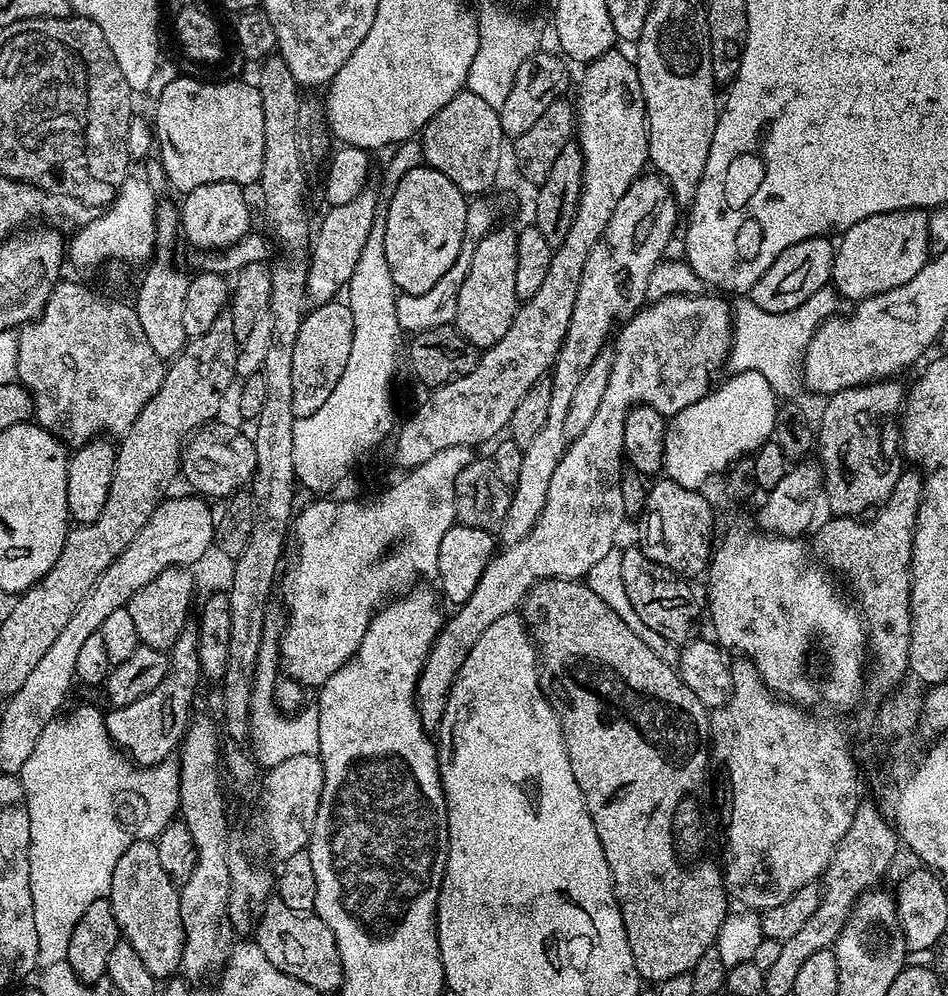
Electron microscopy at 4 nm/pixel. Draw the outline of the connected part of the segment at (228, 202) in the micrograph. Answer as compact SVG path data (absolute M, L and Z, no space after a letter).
M210 182L186 193L184 204L179 205L183 239L188 239L196 250L219 250L247 236L253 224L244 192L245 189L234 182Z

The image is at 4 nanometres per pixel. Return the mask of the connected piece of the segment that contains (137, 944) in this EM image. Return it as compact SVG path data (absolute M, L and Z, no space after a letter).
M151 839L134 841L126 854L118 858L106 899L112 904L121 937L134 946L146 970L157 978L175 977L181 971L180 959L184 949L180 894L177 881L162 870L158 850Z

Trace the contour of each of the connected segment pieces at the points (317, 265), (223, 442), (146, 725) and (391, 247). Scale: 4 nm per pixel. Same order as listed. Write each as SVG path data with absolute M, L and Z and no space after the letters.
M371 190L359 192L354 198L350 198L350 202L337 204L327 210L329 212L320 220L320 229L317 232L315 229L314 239L310 244L310 255L306 261L306 300L312 306L329 304L347 289L350 274L354 274L354 266L358 266L362 246L366 246L366 238L370 238L374 218L378 215L376 196Z
M213 422L195 429L180 454L183 479L188 479L188 484L192 487L189 489L193 493L204 498L227 498L247 489L252 483L252 475L256 472L256 455L251 435L247 431L239 432L232 424L220 423Z
M189 622L184 625L182 634L178 634L178 642L168 652L168 669L166 678L150 690L138 702L130 702L130 706L112 708L105 715L106 730L113 744L132 761L133 764L150 768L169 759L179 749L188 729L188 722L193 715L192 699L196 696L196 687L202 684L200 663L198 662L198 627Z
M427 166L409 168L398 182L394 194L387 197L388 210L383 211L386 266L403 294L426 294L462 250L466 230L469 197L464 195L446 174Z

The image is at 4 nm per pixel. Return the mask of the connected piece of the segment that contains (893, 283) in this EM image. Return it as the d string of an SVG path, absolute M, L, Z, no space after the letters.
M919 208L898 210L886 214L874 214L870 218L862 218L862 222L854 222L854 226L842 233L835 245L836 257L832 263L831 283L851 302L859 302L882 294L886 290L894 290L922 270L922 266L930 259L930 233L928 230L928 212Z

